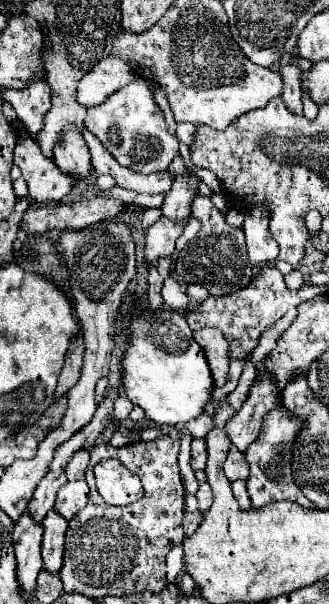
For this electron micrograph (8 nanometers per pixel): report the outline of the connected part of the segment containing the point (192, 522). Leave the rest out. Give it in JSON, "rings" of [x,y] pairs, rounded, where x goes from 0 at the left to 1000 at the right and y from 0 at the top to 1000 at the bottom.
{"rings":[[[599,844],[599,848],[568,848],[553,863],[562,887],[581,887],[581,884],[590,884],[608,866],[611,848],[605,848],[605,844]]]}

